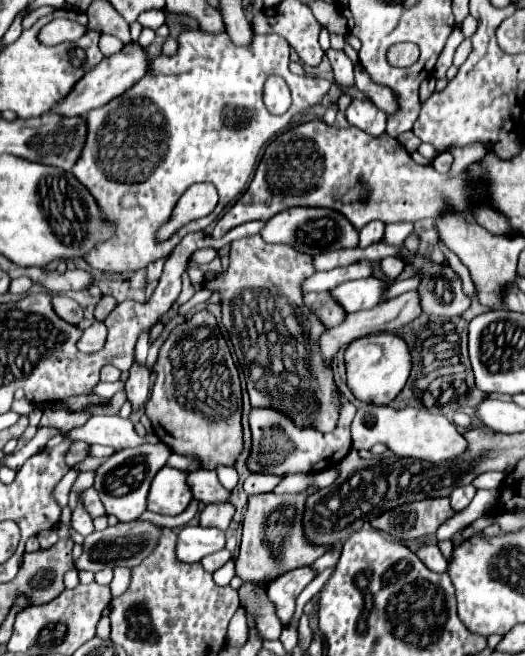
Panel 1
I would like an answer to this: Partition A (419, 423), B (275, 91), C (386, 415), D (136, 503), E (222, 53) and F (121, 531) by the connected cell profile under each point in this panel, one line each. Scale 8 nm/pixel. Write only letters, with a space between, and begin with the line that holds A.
A C
B
D
E
F

